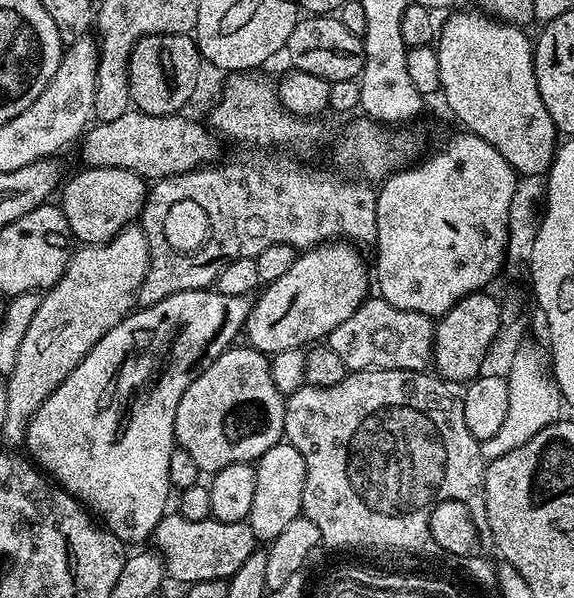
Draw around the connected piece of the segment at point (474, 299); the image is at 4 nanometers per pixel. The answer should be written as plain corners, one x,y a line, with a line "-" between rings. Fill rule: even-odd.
489,292
463,296
459,304
436,319
433,327
432,369
449,384
472,382
486,369
485,357
491,354
492,341
499,332
502,315
500,301
493,299

